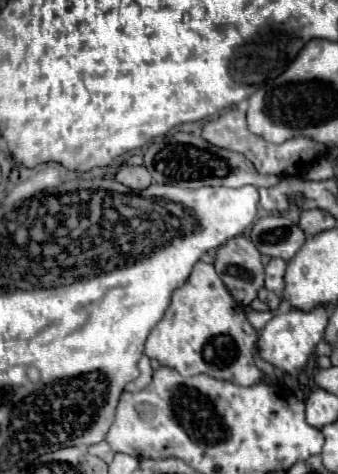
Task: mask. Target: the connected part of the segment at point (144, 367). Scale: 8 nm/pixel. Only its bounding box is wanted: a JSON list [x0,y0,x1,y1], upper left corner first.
[125,355,153,391]

